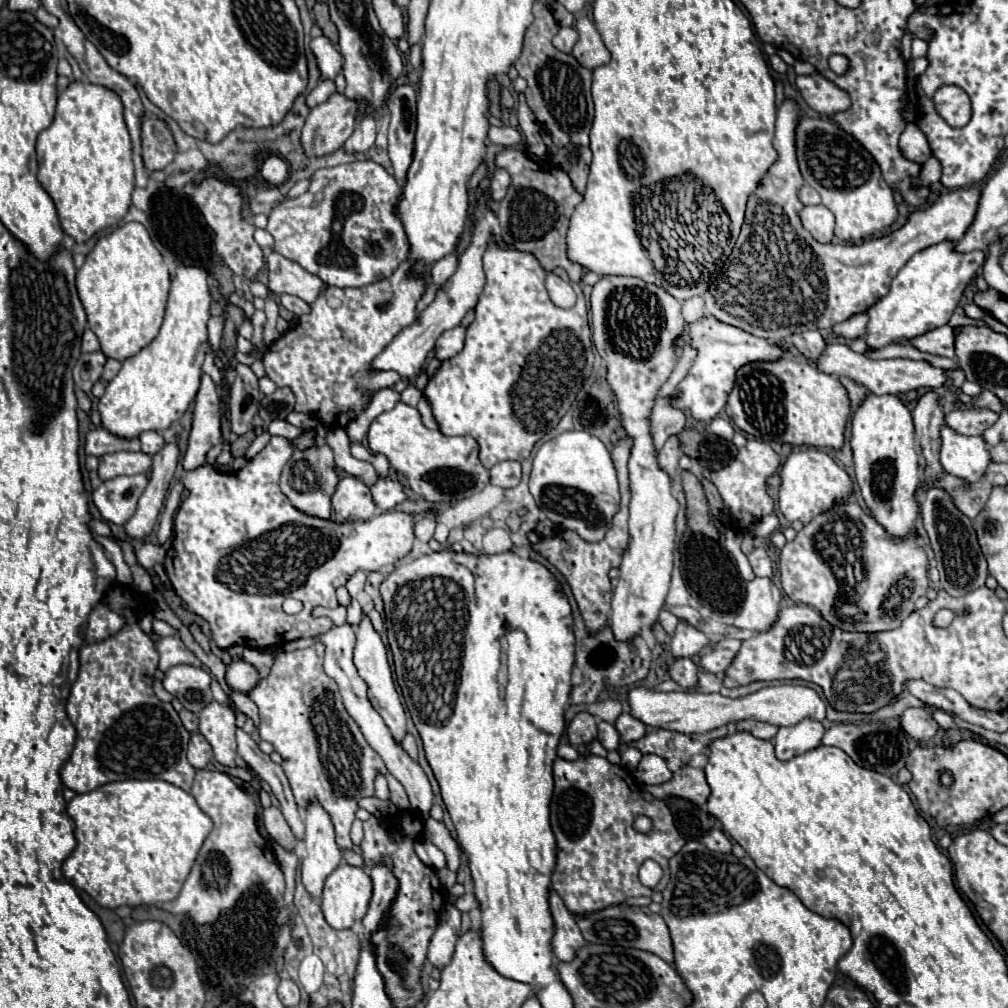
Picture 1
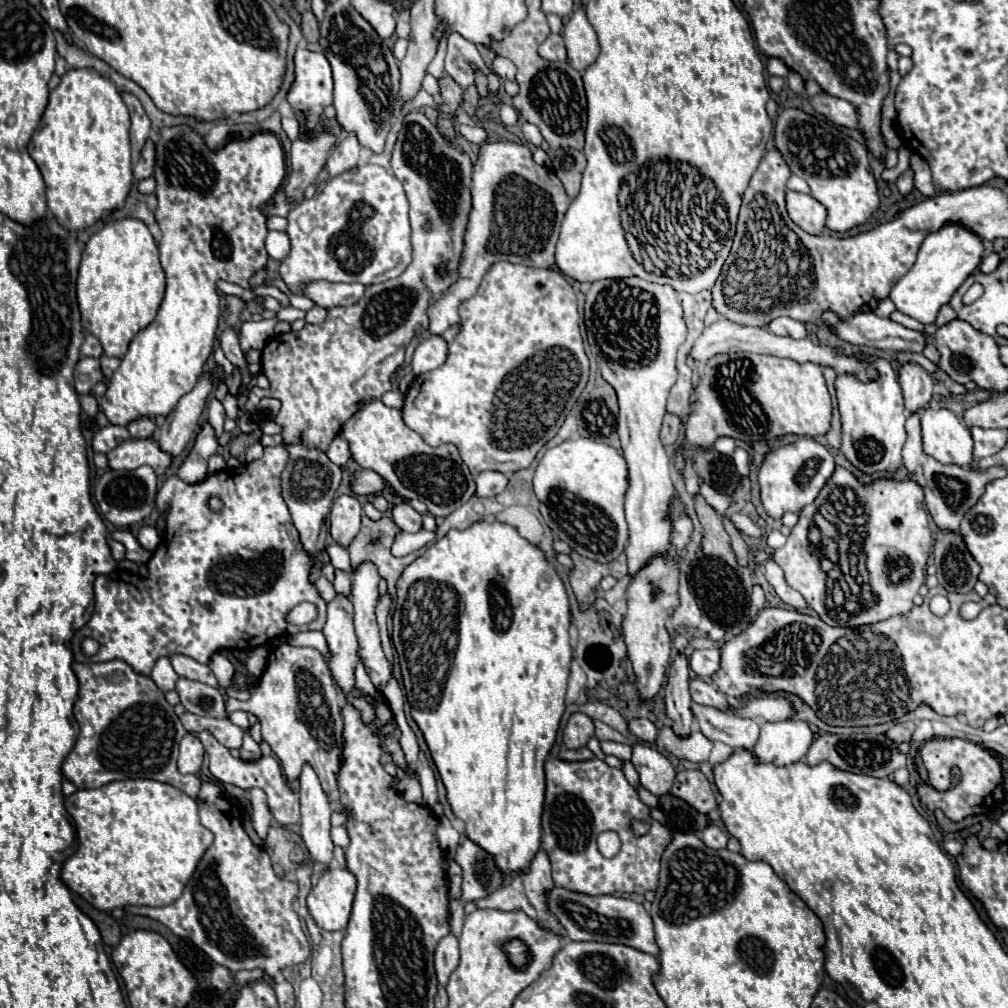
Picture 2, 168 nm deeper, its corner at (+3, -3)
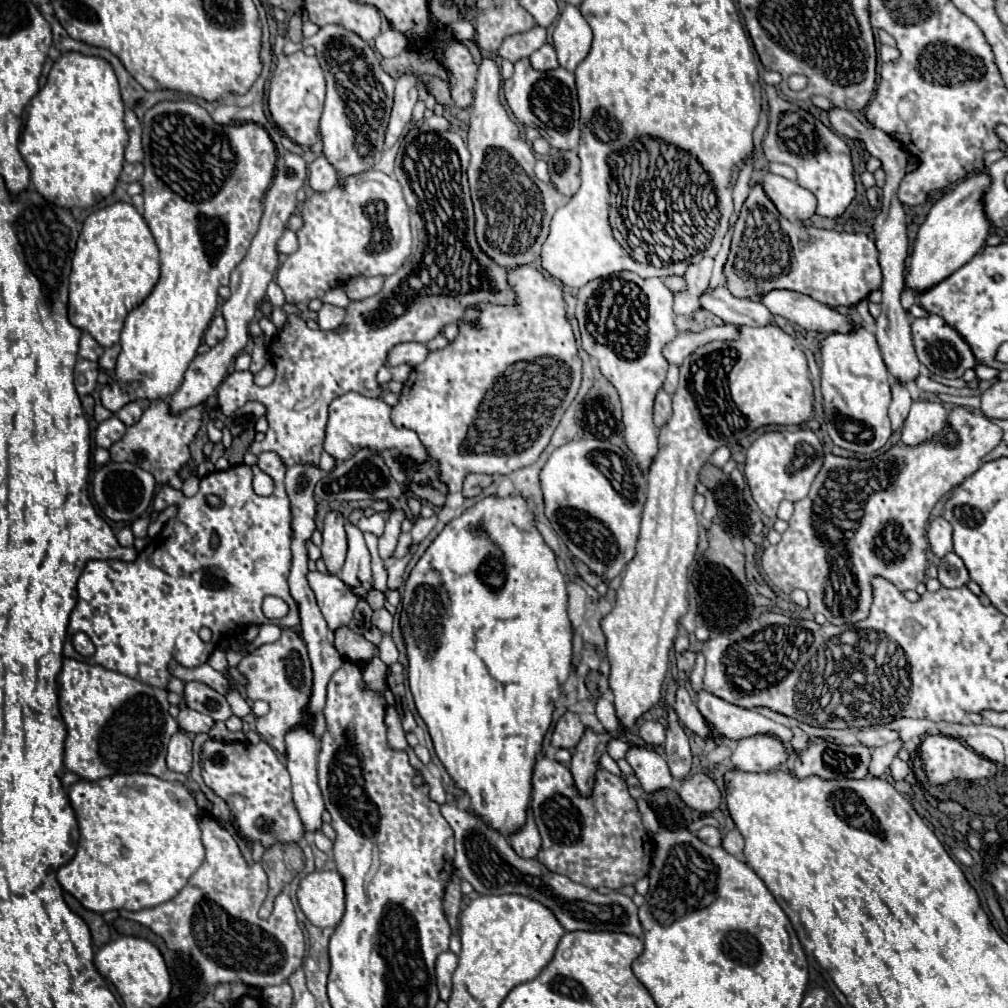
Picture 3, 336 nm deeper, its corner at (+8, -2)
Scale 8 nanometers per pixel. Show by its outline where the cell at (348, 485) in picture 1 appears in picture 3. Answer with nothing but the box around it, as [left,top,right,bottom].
[322,511,346,573]

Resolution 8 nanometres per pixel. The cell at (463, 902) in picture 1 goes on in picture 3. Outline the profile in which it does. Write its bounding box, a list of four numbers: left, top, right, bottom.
[510,813,542,859]

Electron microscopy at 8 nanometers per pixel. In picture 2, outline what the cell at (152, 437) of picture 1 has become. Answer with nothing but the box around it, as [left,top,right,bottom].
[127,416,155,438]

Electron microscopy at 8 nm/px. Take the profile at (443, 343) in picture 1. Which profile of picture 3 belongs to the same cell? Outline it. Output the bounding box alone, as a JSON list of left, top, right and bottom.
[388,343,428,367]

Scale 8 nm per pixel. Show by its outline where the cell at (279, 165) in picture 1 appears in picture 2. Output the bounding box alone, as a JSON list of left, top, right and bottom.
[101,126,285,426]

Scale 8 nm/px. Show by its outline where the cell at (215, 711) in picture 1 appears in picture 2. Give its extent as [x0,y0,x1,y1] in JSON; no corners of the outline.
[199,732,299,826]

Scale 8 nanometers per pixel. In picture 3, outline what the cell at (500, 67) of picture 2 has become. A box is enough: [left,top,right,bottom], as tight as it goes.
[498,27,546,63]

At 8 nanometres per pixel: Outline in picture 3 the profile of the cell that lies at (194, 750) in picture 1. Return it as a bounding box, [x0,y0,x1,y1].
[166,731,192,775]

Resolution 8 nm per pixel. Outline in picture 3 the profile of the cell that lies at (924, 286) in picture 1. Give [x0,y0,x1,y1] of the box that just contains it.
[904,173,990,293]

